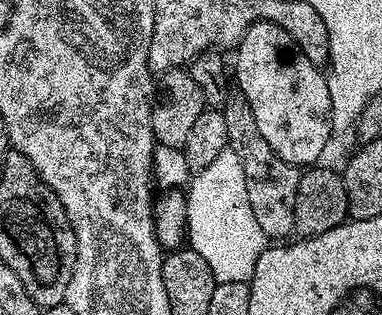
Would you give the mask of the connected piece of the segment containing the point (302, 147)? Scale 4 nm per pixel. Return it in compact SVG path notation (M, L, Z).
M260 21L255 23L243 35L243 39L235 47L237 58L231 61L231 69L235 74L235 85L239 88L240 96L247 99L247 103L251 107L252 113L255 115L255 123L259 126L259 132L263 134L263 139L267 139L271 151L275 151L275 155L279 155L279 159L283 159L288 165L298 167L313 167L318 164L317 161L325 153L325 148L329 145L329 133L331 134L331 122L333 120L333 112L331 111L331 95L329 94L329 83L326 74L315 64L311 63L311 59L307 59L307 55L303 55L303 51L291 39L291 35L287 35L287 31L283 31L283 27L275 27L275 23L267 23Z

